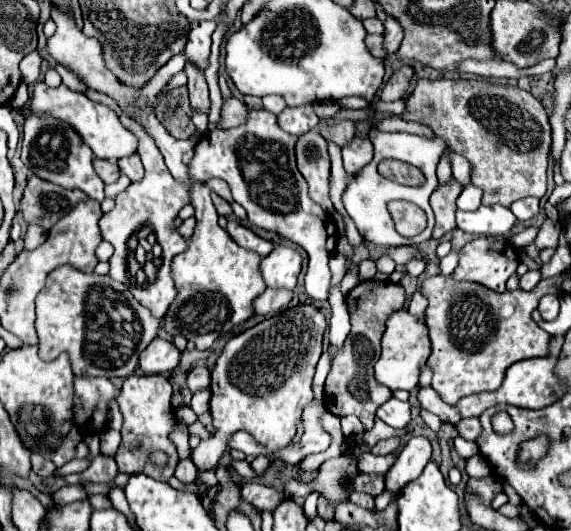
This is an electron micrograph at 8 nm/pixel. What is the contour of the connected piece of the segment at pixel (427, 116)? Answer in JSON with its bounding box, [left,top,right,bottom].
[378,79,552,207]

